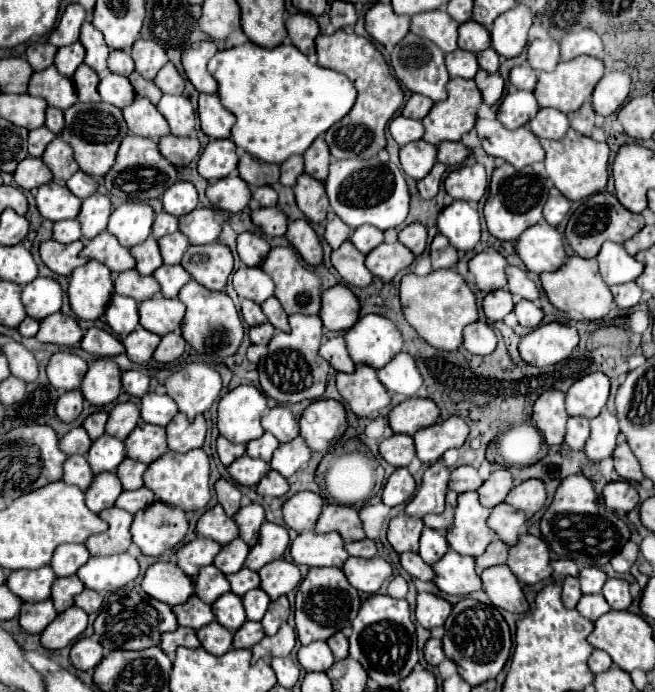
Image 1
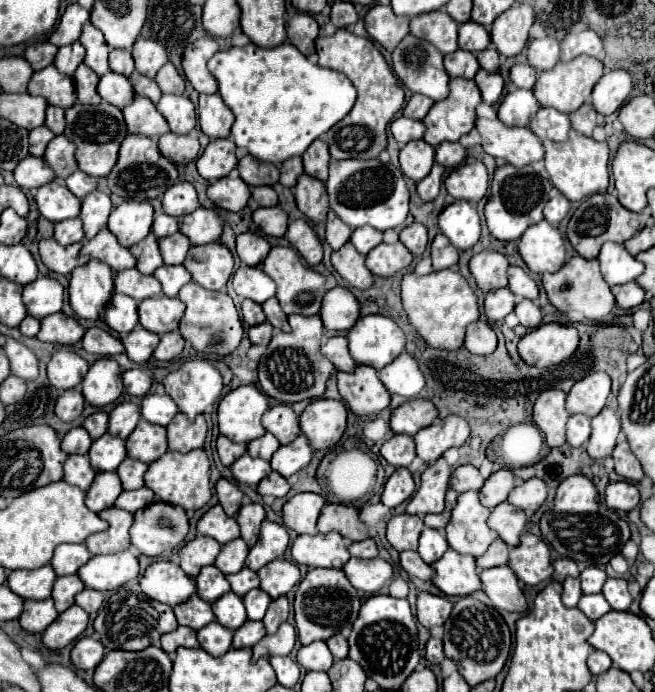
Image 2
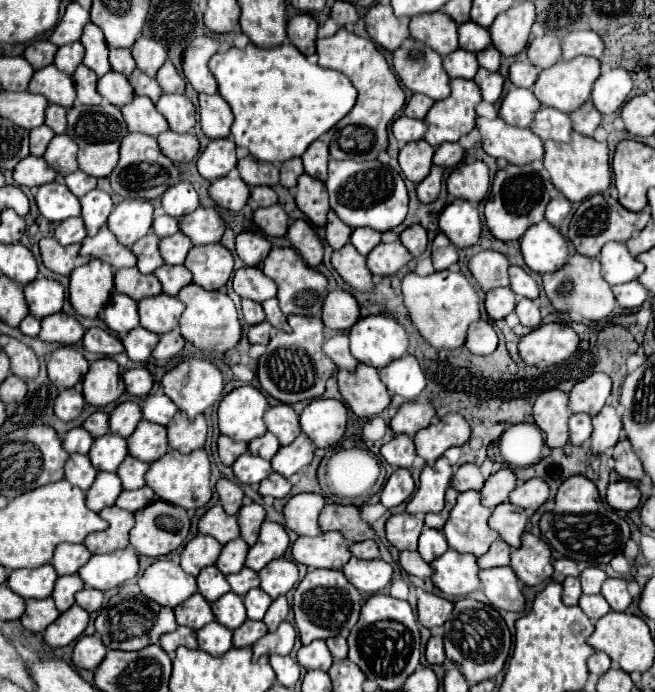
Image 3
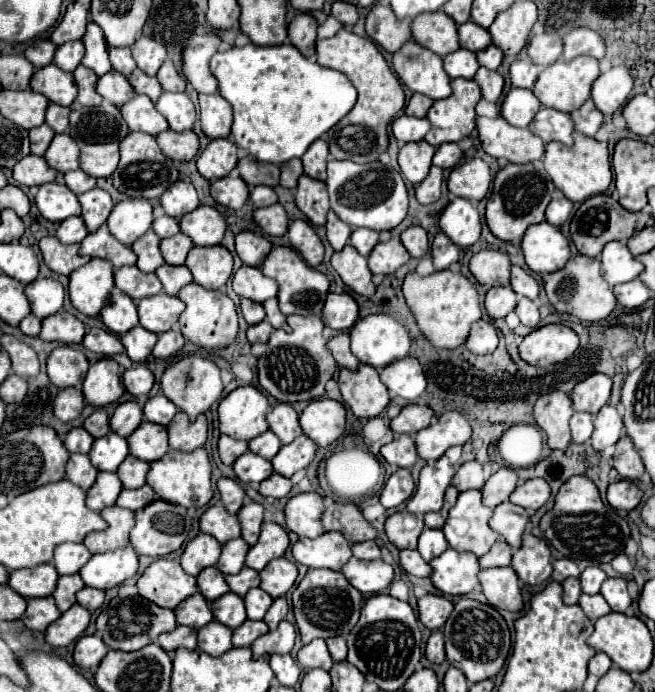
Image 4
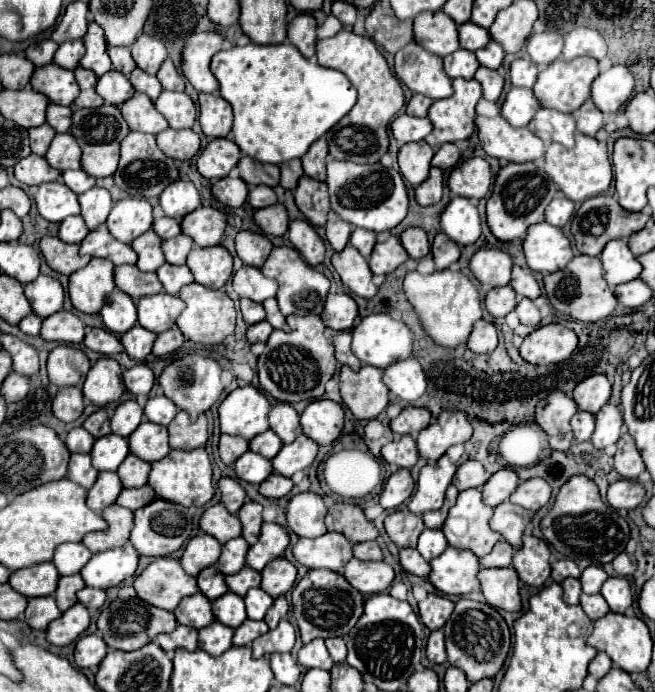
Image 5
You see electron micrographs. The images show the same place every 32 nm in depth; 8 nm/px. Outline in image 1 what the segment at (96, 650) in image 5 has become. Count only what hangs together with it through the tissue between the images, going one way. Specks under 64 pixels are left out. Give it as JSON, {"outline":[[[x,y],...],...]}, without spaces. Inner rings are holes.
{"outline":[[[80,638],[70,650],[70,662],[78,670],[92,670],[104,658],[104,648],[96,638]]]}

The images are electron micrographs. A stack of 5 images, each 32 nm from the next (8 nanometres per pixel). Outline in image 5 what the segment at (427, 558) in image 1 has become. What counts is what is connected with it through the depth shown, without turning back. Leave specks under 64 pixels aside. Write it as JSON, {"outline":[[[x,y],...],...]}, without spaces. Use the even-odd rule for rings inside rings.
{"outline":[[[424,528],[424,532],[418,538],[418,546],[416,548],[424,556],[424,560],[432,560],[432,558],[440,556],[448,548],[448,542],[446,542],[446,536],[444,536],[442,530]]]}

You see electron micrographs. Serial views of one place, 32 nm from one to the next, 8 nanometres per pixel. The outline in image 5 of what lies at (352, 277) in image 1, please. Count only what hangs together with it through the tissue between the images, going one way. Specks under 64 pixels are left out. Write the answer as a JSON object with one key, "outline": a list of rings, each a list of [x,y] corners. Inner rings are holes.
{"outline":[[[348,244],[342,252],[336,252],[332,256],[332,266],[340,274],[342,284],[348,286],[354,294],[362,298],[376,296],[378,288],[372,284],[372,270],[368,260],[354,246]]]}

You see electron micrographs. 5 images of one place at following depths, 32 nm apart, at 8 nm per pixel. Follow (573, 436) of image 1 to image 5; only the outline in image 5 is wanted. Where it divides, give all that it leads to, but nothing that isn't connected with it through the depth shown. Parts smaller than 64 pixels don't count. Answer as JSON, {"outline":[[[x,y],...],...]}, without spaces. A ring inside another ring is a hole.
{"outline":[[[576,412],[576,416],[572,418],[572,430],[574,430],[574,438],[578,442],[590,440],[590,436],[594,432],[594,414],[590,414],[590,412]]]}

